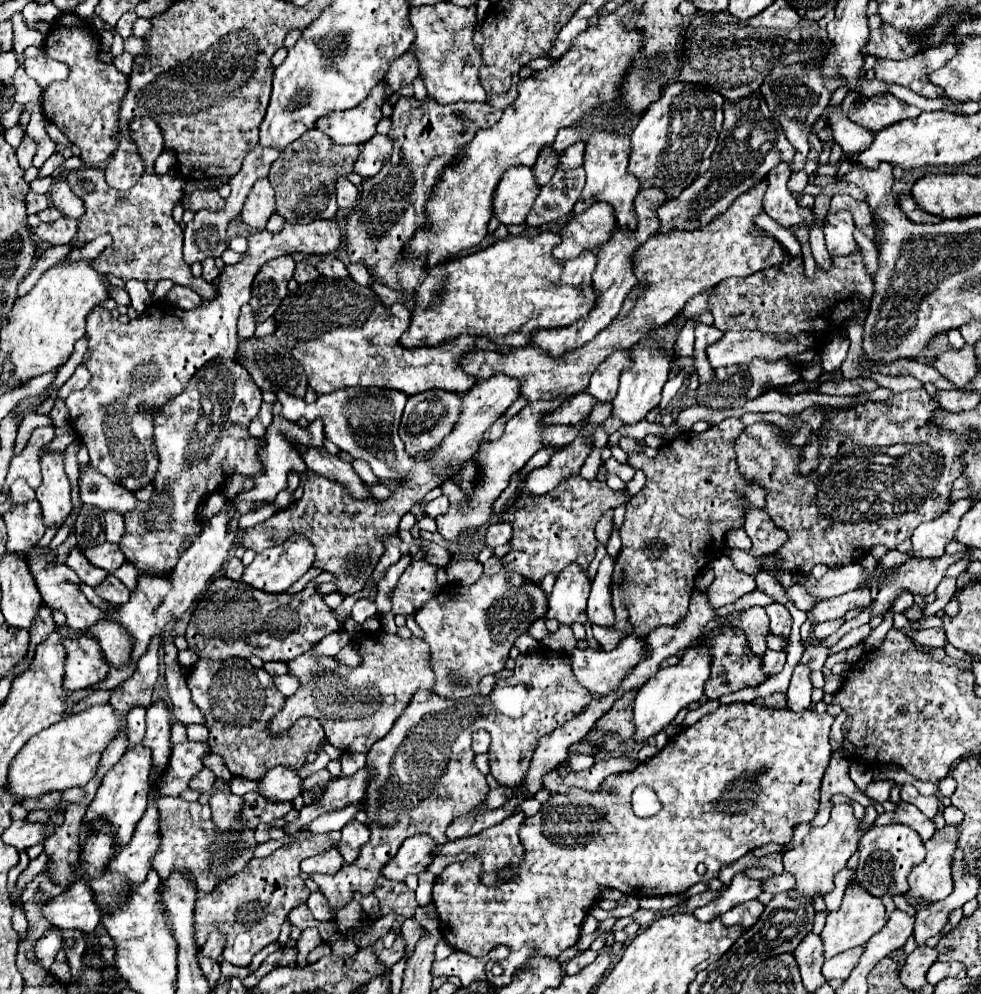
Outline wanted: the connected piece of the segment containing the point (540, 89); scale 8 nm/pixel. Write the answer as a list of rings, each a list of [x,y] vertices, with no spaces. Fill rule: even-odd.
[[[622,4],[616,12],[602,16],[598,26],[584,30],[572,40],[572,46],[556,64],[520,80],[520,94],[504,110],[500,122],[480,130],[464,150],[464,156],[444,170],[426,206],[430,226],[410,240],[404,252],[406,256],[416,258],[428,252],[426,268],[432,268],[438,262],[448,262],[450,256],[458,256],[462,250],[476,246],[486,236],[486,226],[492,218],[492,196],[500,176],[512,166],[532,166],[540,148],[550,146],[560,128],[572,126],[596,106],[618,98],[620,80],[624,78],[624,72],[628,72],[636,48],[640,48],[640,36],[620,28],[620,16],[634,6],[636,4]]]

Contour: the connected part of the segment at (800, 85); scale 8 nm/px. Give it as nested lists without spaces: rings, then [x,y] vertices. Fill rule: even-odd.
[[[776,66],[766,80],[768,82],[760,86],[760,94],[766,100],[768,108],[772,110],[774,118],[780,122],[788,142],[796,148],[796,154],[792,160],[792,172],[798,172],[804,168],[806,154],[810,150],[808,134],[812,132],[812,126],[816,124],[816,120],[824,114],[832,92],[838,86],[842,86],[842,80],[824,78],[822,68],[808,68],[808,66]]]

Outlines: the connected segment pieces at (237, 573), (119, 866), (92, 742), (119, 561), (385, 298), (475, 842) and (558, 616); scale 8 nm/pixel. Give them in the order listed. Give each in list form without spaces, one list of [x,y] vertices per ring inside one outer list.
[[[232,558],[232,560],[228,562],[228,566],[226,566],[226,572],[224,572],[224,576],[226,576],[226,578],[230,578],[230,580],[240,580],[242,572],[244,572],[244,566],[242,566],[242,562],[240,562],[238,558]]]
[[[152,788],[150,792],[150,800],[148,800],[148,810],[142,816],[140,824],[136,826],[136,832],[130,840],[130,844],[126,844],[120,854],[110,862],[110,870],[114,872],[122,872],[130,878],[132,884],[142,884],[144,876],[152,870],[150,860],[156,852],[158,846],[158,812],[156,812],[156,790]]]
[[[110,704],[92,706],[80,714],[62,718],[58,724],[44,728],[24,744],[8,768],[8,790],[18,798],[40,798],[50,792],[62,792],[74,786],[84,786],[94,774],[96,764],[106,746],[116,738],[120,718],[112,712]]]
[[[104,542],[94,548],[82,548],[82,554],[86,556],[86,560],[90,564],[94,564],[110,574],[124,564],[124,554],[120,552],[118,544],[112,544],[112,542]]]
[[[372,278],[372,282],[370,282],[370,286],[372,286],[372,290],[380,296],[380,300],[384,302],[384,304],[394,304],[394,302],[402,302],[402,296],[400,296],[400,292],[396,292],[396,290],[392,290],[392,288],[388,288],[386,284],[380,284],[378,280],[374,280]]]
[[[518,812],[518,814],[504,818],[500,824],[484,830],[480,836],[470,836],[470,838],[464,838],[464,840],[454,840],[454,842],[442,844],[440,848],[436,848],[432,864],[428,866],[428,870],[438,876],[452,862],[478,858],[478,860],[482,860],[482,866],[484,866],[484,884],[496,886],[504,880],[510,880],[516,874],[518,864],[522,864],[522,858],[524,858],[524,848],[522,848],[520,838],[518,838],[518,828],[520,828],[522,822],[524,822],[524,814]]]
[[[570,564],[568,568],[564,568],[564,572],[560,572],[554,584],[554,590],[548,598],[546,618],[558,620],[560,624],[574,624],[574,622],[584,624],[588,649],[598,651],[600,645],[593,636],[592,624],[588,622],[586,616],[588,594],[590,594],[590,580],[586,572],[580,566]]]

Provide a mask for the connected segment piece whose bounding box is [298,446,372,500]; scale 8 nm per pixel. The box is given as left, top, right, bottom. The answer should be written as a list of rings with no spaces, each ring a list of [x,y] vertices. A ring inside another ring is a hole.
[[[298,446],[298,452],[302,456],[302,460],[306,462],[308,470],[312,470],[314,474],[320,476],[328,476],[340,484],[344,484],[348,488],[348,492],[360,500],[372,498],[370,492],[366,490],[364,482],[360,480],[360,476],[354,472],[350,462],[340,460],[338,456],[328,454],[326,448],[314,448],[314,446]]]

